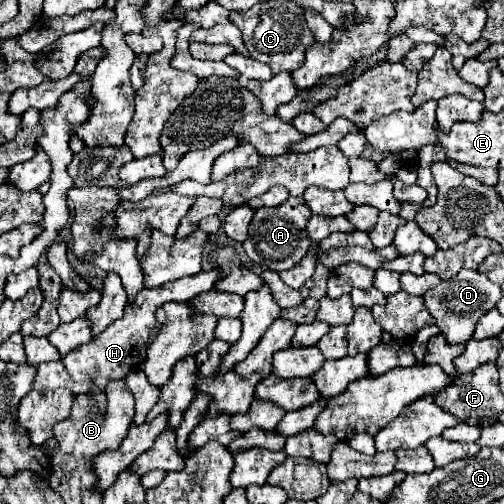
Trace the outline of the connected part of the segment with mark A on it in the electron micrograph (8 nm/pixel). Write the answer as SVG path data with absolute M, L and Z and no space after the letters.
M290 197L278 207L260 207L254 213L254 219L248 229L248 237L242 243L244 253L248 255L250 265L258 269L272 269L272 271L286 271L294 267L310 249L312 241L306 233L306 223L310 219L308 207L298 197Z

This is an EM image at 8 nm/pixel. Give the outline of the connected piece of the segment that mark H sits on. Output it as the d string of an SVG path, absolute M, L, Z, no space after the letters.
M212 269L206 273L192 275L192 277L168 281L168 283L154 287L154 289L144 287L136 295L134 303L126 307L124 315L120 319L116 319L116 323L112 323L106 331L102 331L102 335L98 335L96 339L86 343L84 347L78 347L76 351L68 353L66 357L58 359L54 363L40 363L36 367L36 377L34 377L32 389L46 391L46 389L68 387L68 391L72 391L72 393L88 393L88 391L92 391L92 387L100 389L108 381L124 379L130 373L130 369L134 369L140 363L140 353L146 351L146 341L150 341L150 337L156 331L156 325L158 325L154 319L156 309L168 301L182 301L184 303L184 301L192 299L194 295L212 289L218 277L220 277L220 271Z

